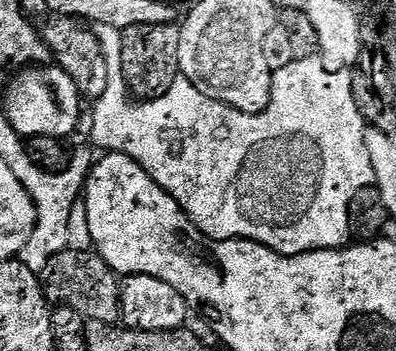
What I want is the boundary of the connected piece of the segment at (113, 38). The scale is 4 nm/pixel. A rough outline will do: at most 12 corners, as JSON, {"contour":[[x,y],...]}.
{"contour":[[98,27],[91,141],[209,239],[347,246],[374,183],[350,71],[273,72],[255,115],[181,77],[135,102]]}

